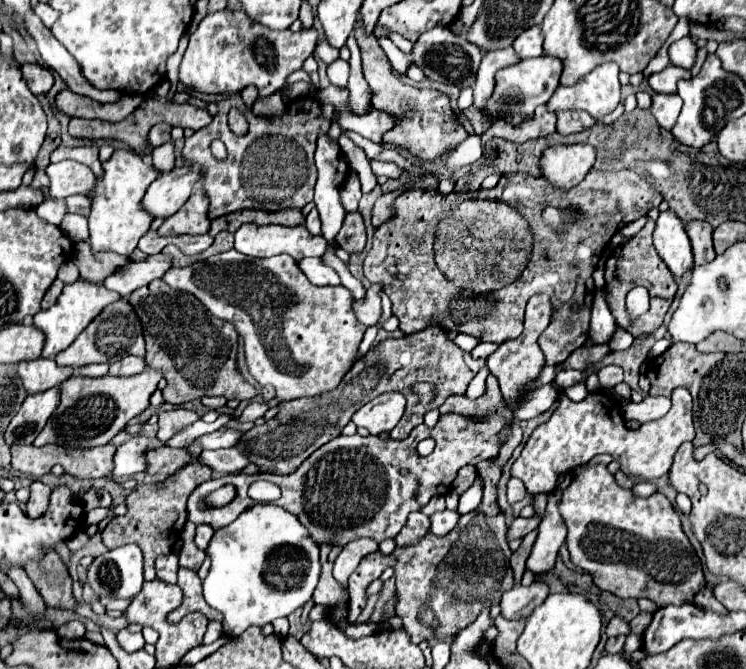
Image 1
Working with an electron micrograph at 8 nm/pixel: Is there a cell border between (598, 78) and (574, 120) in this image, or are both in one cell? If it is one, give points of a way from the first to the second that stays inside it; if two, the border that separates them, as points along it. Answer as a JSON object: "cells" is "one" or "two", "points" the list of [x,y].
{"cells":"two","points":[[557,113],[559,111],[582,109],[583,111],[588,112],[588,114],[591,114],[592,118],[595,118],[597,120]]}

